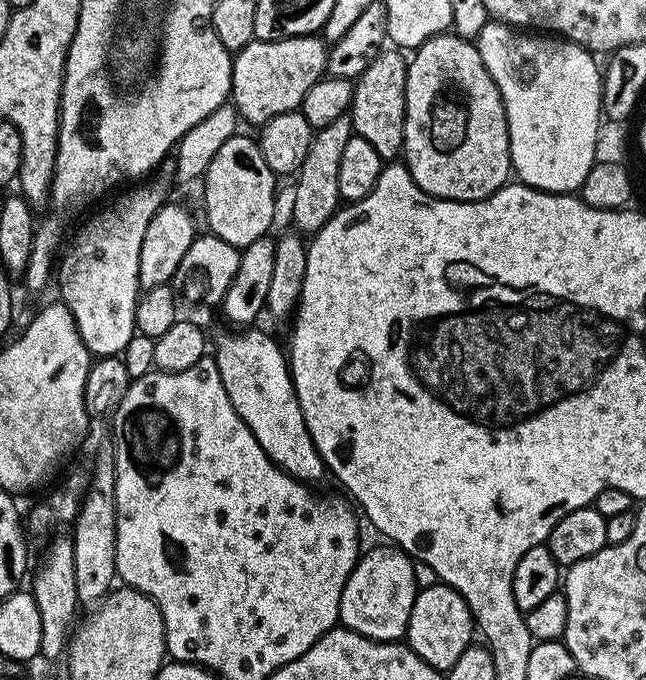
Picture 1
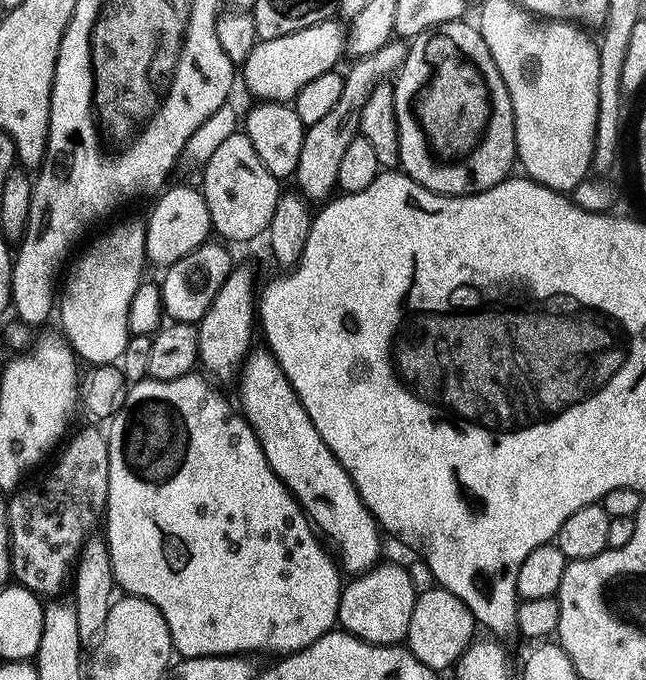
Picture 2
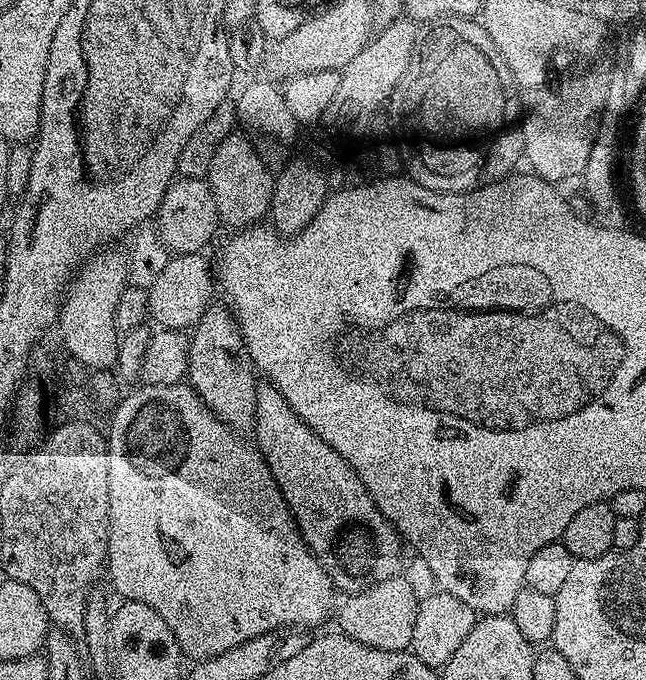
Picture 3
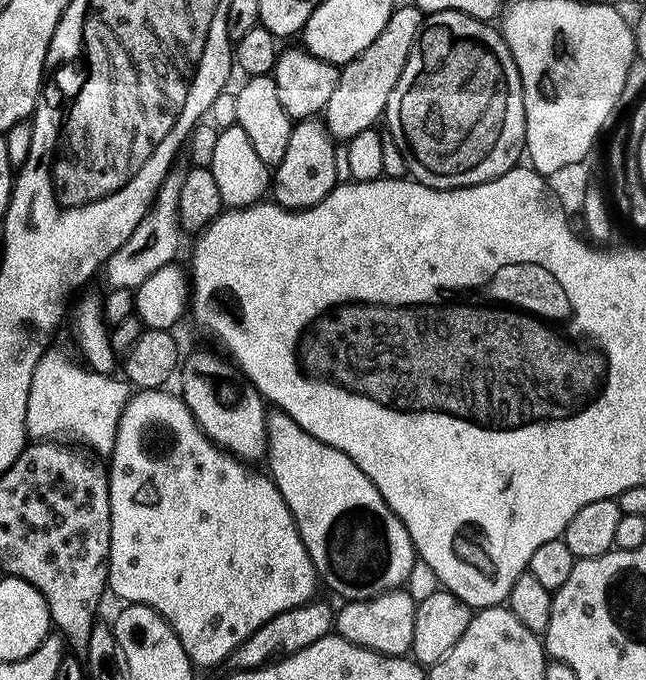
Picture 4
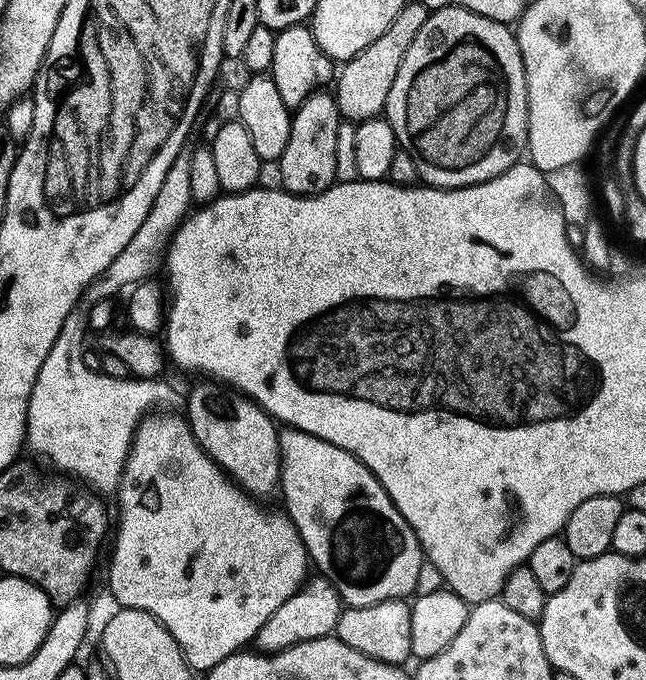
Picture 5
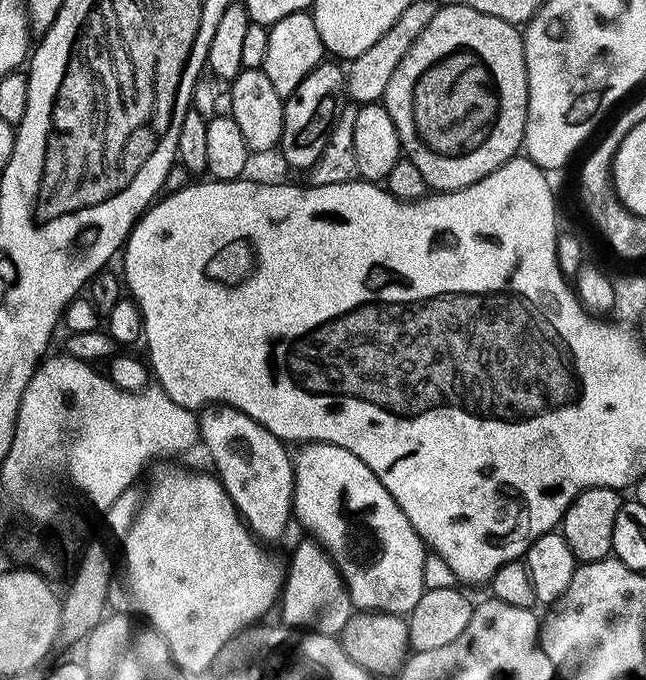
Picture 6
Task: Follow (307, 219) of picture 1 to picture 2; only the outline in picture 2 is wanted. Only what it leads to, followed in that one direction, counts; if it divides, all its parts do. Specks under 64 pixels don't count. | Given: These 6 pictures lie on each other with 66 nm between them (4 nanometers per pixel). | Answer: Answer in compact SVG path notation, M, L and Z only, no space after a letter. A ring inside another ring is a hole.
M394 38L380 50L374 50L374 54L361 60L352 60L349 63L348 72L343 73L342 95L338 98L334 110L328 111L319 122L309 124L304 129L302 154L298 154L294 183L297 184L295 187L305 200L324 202L337 191L338 165L342 163L342 158L346 155L346 149L350 147L350 142L354 142L354 138L360 135L362 106L366 106L366 98L370 98L370 90L374 90L374 86L388 78L388 75L391 77L393 74L399 73L407 53L408 44L403 39Z

